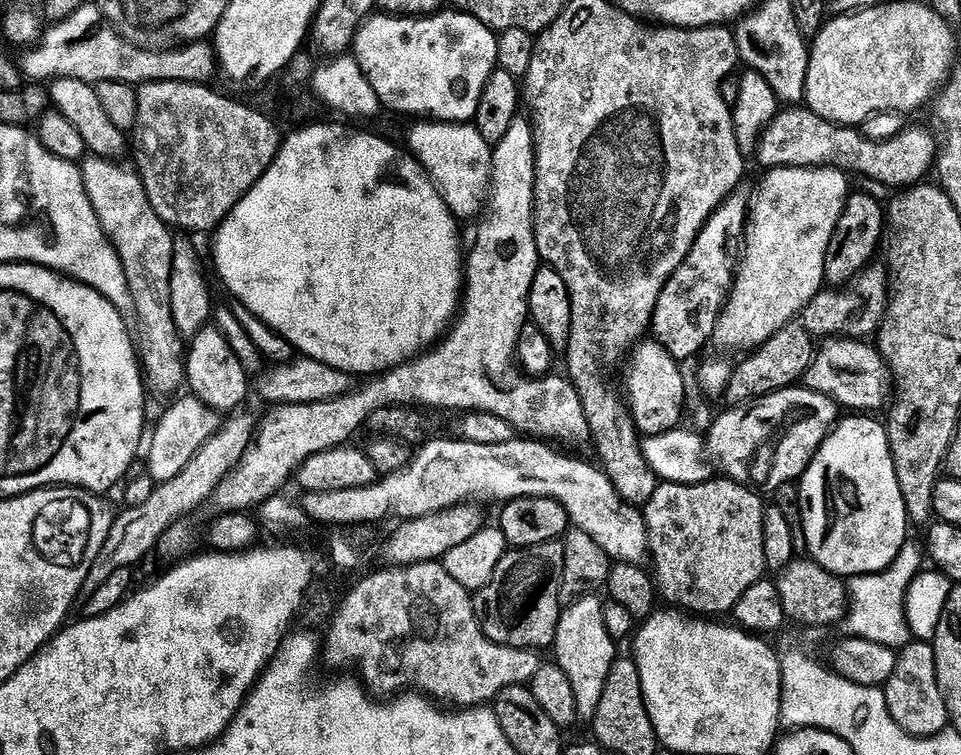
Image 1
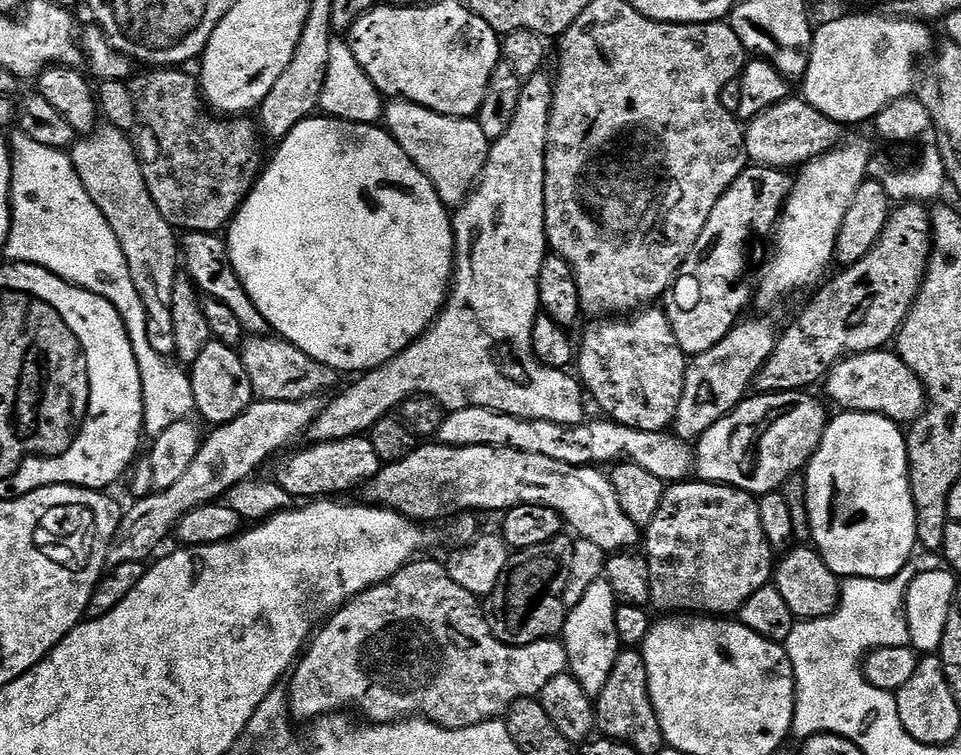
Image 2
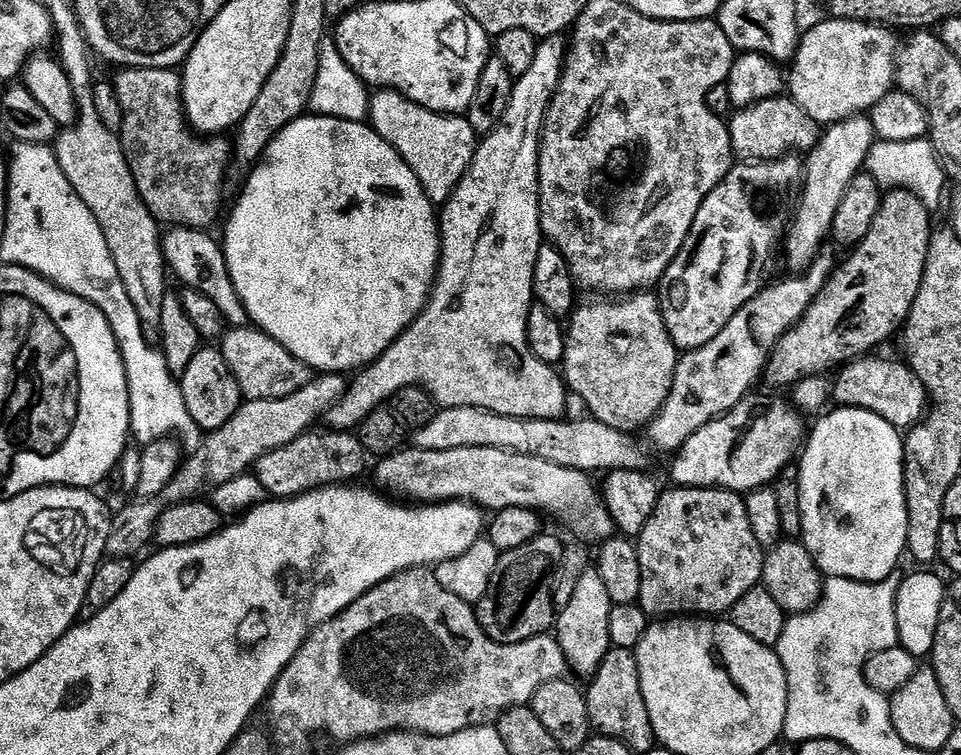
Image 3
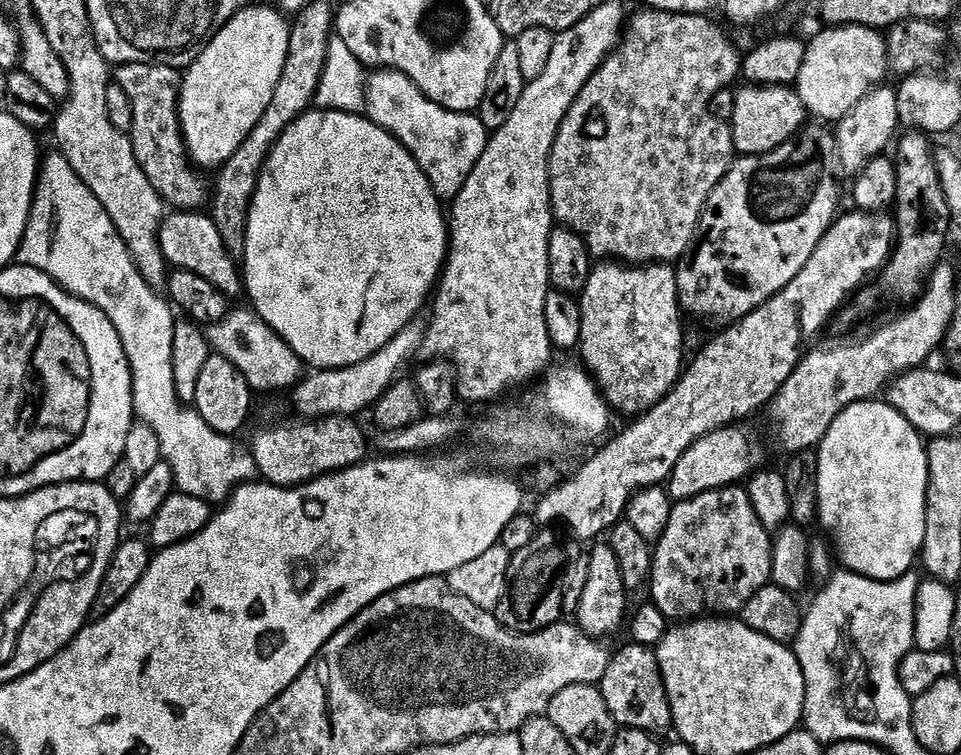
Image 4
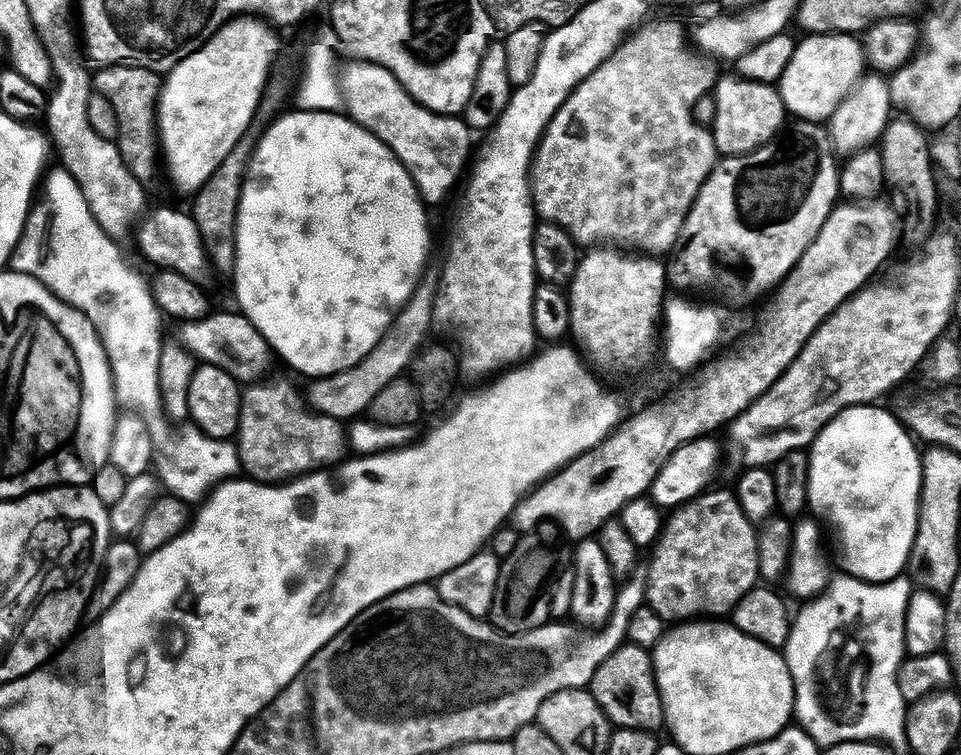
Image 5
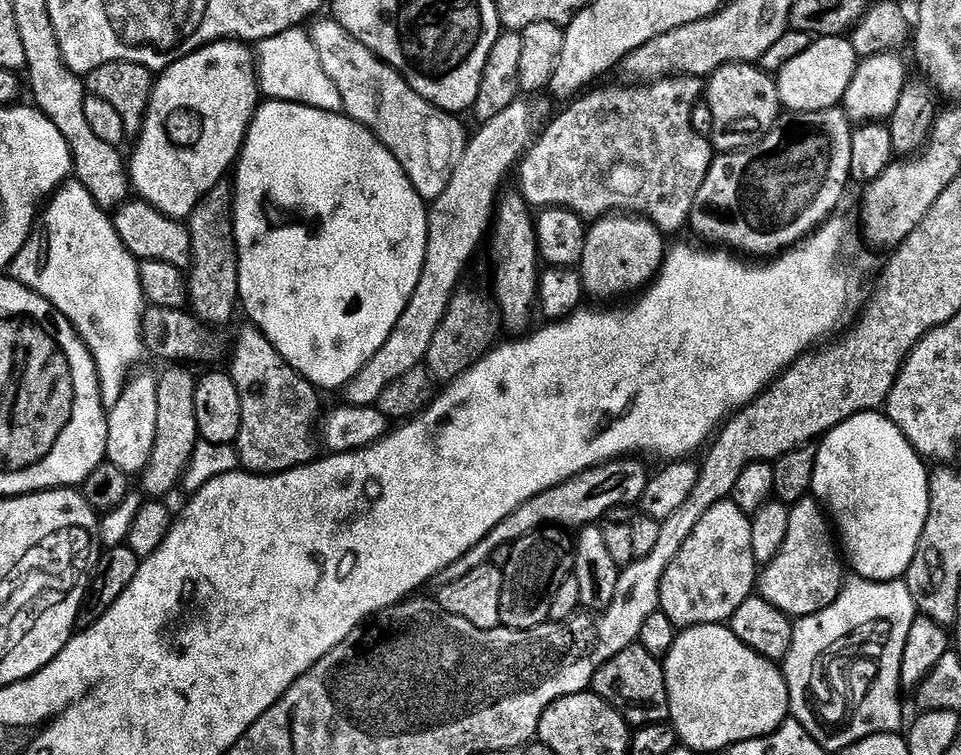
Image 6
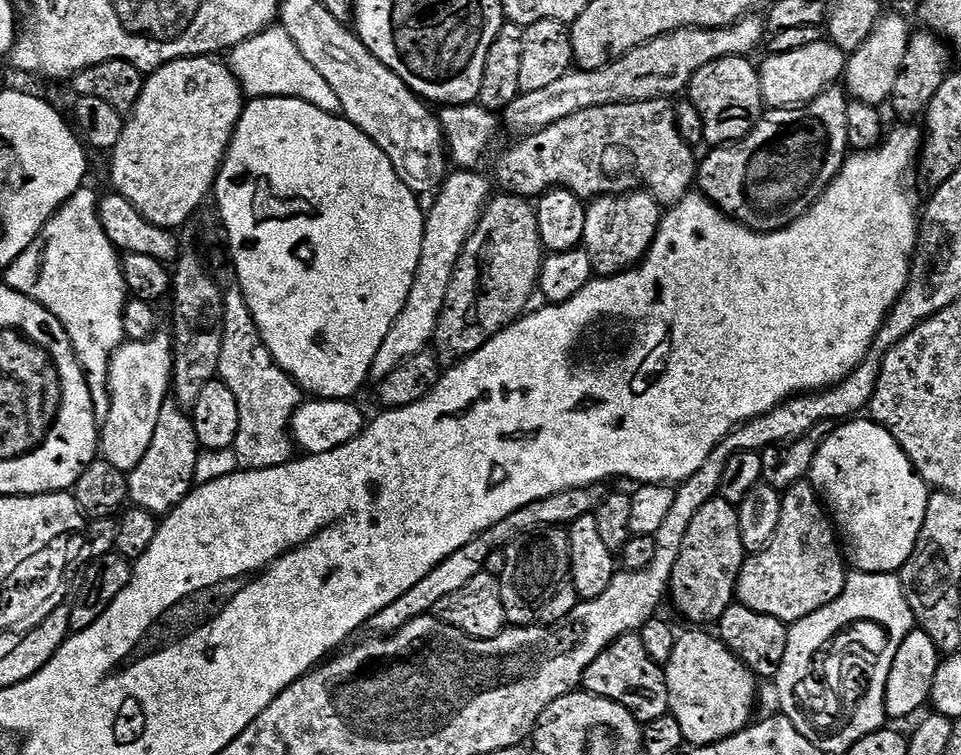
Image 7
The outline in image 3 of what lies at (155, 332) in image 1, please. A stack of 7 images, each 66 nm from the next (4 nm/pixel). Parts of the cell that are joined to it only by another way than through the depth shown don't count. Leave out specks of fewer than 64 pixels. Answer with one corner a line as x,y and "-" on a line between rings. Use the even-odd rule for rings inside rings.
83,105
76,123
65,127
56,137
54,151
73,189
100,220
121,273
140,279
140,292
146,299
163,301
166,263
162,228
136,185
121,137
108,129
94,105

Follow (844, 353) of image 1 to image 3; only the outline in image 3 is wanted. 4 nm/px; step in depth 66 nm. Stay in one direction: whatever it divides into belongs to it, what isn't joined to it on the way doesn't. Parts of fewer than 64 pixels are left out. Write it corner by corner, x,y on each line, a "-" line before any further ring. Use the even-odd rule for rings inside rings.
868,358
857,361
848,371
844,378
844,392
848,395
847,403
857,408
868,408
874,414
878,414
882,418
886,418
886,422
890,422
901,430
915,429
917,425
925,419
925,416
920,413
920,404
929,404
924,400
924,397
930,392
923,380
916,371
907,363
899,364
896,360
872,360
876,358

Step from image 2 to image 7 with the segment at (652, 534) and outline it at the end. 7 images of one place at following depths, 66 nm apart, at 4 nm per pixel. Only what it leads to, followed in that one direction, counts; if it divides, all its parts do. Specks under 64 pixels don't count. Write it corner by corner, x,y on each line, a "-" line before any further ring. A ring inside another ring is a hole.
717,498
706,502
698,514
694,514
694,522
690,522
690,530
686,530
686,542
682,542
682,554
678,554
678,562
672,571
670,585
670,604
677,608
692,626
715,625
726,614
726,610
736,600
736,583
744,565
746,553
742,546
742,530
738,522
737,505

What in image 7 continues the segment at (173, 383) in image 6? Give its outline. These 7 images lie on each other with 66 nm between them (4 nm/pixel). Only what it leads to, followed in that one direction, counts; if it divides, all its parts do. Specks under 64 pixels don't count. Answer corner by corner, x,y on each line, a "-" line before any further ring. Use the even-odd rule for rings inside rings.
165,402
158,426
154,426
150,450
146,450
142,462
138,462
138,466
127,473
129,501
157,518
167,516
188,497
196,484
195,468
199,464
201,451
191,415
179,404

